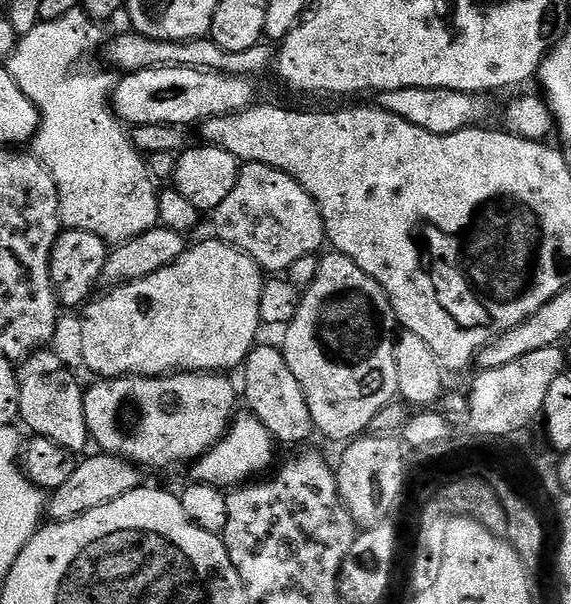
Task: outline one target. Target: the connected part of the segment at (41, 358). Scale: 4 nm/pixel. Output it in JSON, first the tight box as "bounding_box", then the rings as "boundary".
{"bounding_box":[17,348,91,456],"boundary":[[[42,348],[20,363],[17,371],[20,421],[25,422],[24,429],[29,429],[30,435],[51,440],[70,454],[81,456],[91,446],[85,419],[85,390],[77,383],[76,376],[65,367],[64,360],[51,351]]]}

